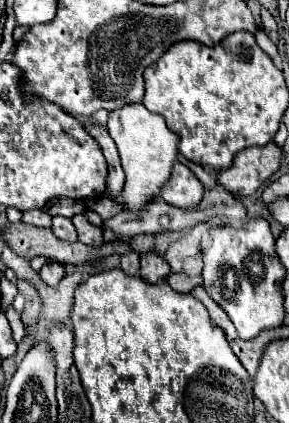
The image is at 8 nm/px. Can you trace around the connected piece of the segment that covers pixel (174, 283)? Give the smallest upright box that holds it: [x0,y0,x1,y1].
[167,273,203,293]

